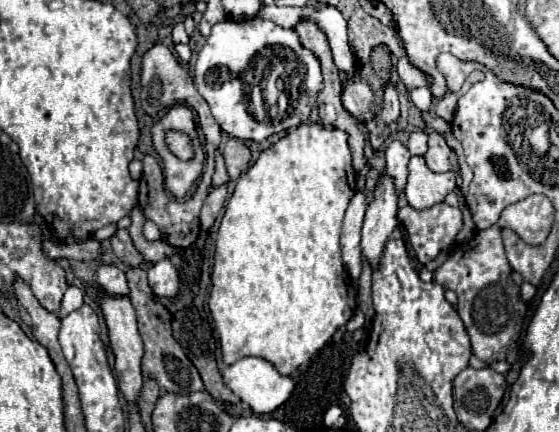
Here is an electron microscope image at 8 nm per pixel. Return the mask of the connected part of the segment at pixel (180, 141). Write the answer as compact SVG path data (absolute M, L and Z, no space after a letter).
M170 130L170 132L166 134L166 144L170 146L170 150L172 150L172 152L174 152L178 158L182 158L182 160L190 160L190 158L192 158L190 138L188 138L186 134Z

